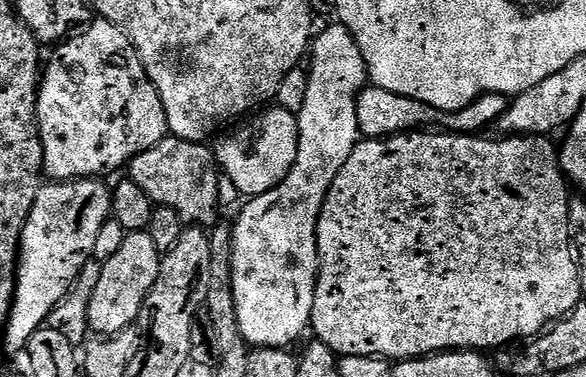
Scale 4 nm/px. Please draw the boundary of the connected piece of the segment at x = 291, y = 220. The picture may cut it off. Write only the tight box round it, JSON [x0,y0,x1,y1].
[232,23,369,349]

